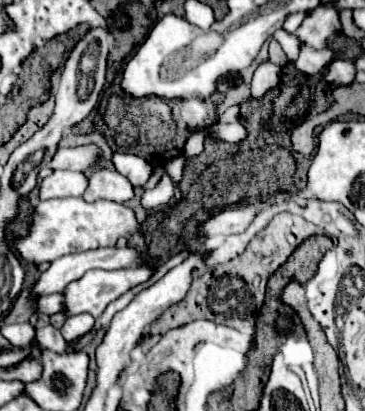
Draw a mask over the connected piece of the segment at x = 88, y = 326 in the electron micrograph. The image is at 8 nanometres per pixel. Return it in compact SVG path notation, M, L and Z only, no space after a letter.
M90 314L68 316L62 326L62 336L66 342L72 342L72 340L80 338L82 334L86 334L88 330L92 330L92 326L94 326L94 318Z

